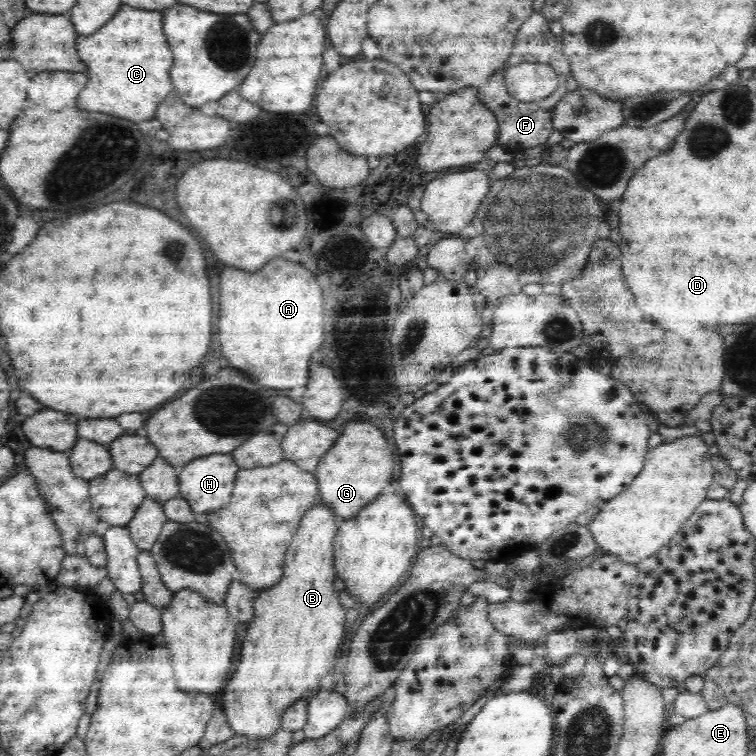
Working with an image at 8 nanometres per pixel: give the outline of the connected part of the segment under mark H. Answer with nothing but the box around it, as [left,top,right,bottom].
[179,453,239,513]

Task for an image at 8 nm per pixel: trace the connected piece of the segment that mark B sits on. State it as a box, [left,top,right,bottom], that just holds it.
[221,500,347,740]

